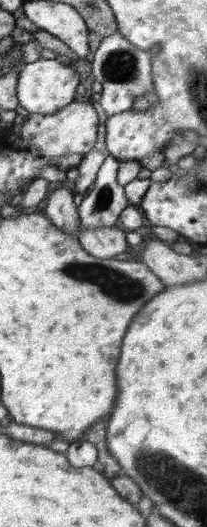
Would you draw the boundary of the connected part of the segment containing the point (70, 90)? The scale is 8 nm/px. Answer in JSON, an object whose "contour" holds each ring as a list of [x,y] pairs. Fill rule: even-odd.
{"contour":[[[40,58],[34,63],[24,64],[20,70],[18,91],[19,106],[29,113],[49,115],[56,113],[58,109],[67,107],[74,102],[74,91],[78,85],[78,77],[74,67],[64,67],[64,63],[55,59]]]}

